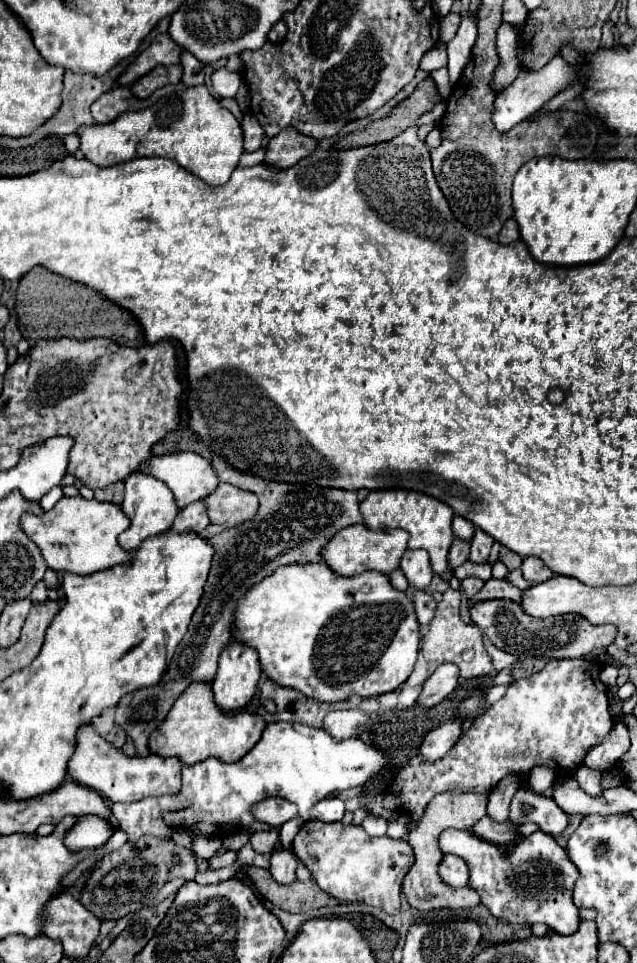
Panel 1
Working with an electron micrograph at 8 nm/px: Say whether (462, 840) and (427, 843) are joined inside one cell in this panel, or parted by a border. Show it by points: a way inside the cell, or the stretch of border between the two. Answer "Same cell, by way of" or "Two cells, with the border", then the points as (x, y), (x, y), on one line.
Two cells, with the border (444, 854), (441, 851), (441, 848), (439, 847), (438, 838), (439, 835), (445, 829), (471, 829)

